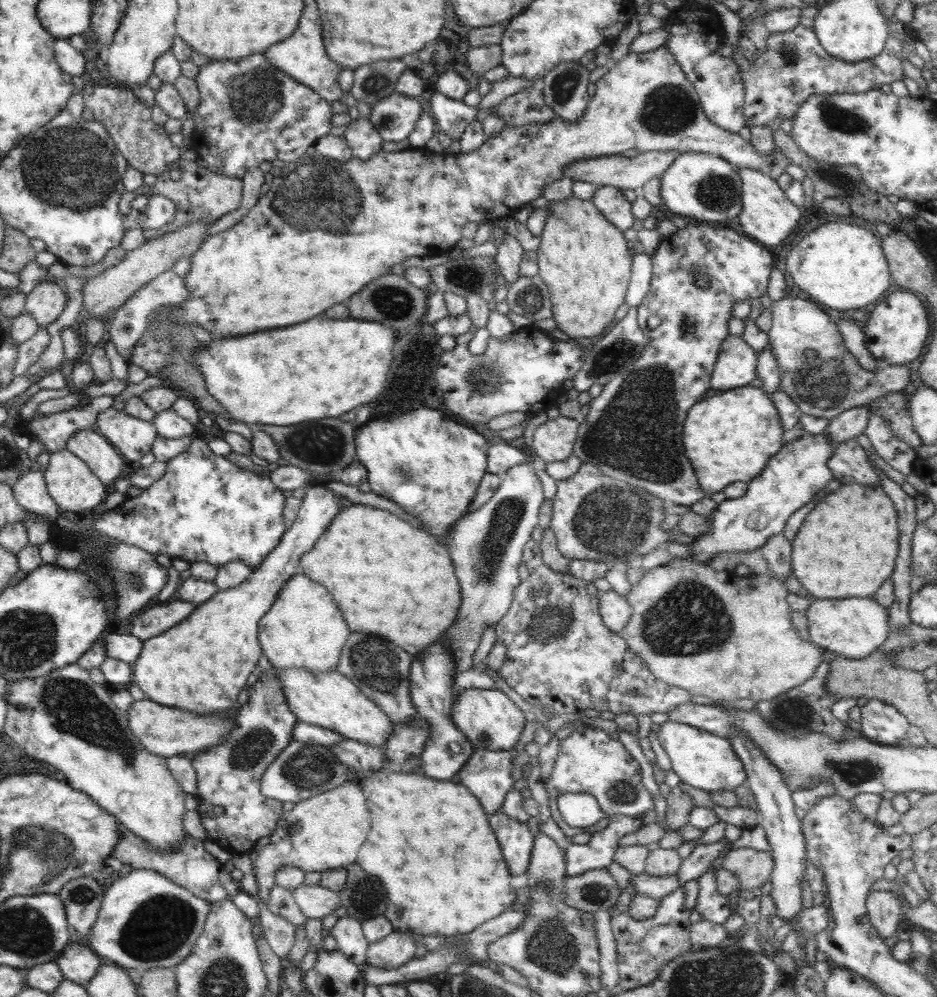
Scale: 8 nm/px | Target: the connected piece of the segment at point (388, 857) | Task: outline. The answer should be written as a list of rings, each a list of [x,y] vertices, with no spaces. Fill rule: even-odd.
[[[374,771],[362,774],[364,778],[362,782],[362,792],[370,810],[370,820],[372,820],[372,828],[368,834],[368,840],[362,844],[360,852],[358,852],[358,860],[356,864],[362,866],[362,870],[366,870],[368,874],[376,876],[382,886],[386,888],[386,898],[388,898],[388,908],[384,912],[384,917],[390,922],[394,930],[406,932],[414,932],[414,934],[424,934],[425,936],[438,936],[438,937],[453,937],[456,935],[466,934],[474,931],[480,924],[484,924],[492,918],[496,918],[511,910],[512,902],[516,899],[517,895],[511,886],[510,870],[504,860],[500,843],[497,841],[496,835],[490,823],[487,812],[482,808],[480,801],[473,795],[470,790],[462,783],[442,782],[436,778],[428,778],[422,774],[416,773],[397,773],[397,772],[381,772]]]

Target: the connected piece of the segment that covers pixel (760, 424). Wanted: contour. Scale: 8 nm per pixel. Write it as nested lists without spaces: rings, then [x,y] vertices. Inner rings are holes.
[[[750,385],[738,386],[728,389],[718,394],[718,396],[708,396],[706,400],[700,400],[698,404],[692,406],[684,420],[684,448],[686,448],[686,458],[692,464],[692,470],[696,474],[698,485],[707,496],[713,492],[722,492],[728,484],[732,482],[750,482],[758,477],[766,462],[784,445],[783,429],[773,400],[758,387]]]

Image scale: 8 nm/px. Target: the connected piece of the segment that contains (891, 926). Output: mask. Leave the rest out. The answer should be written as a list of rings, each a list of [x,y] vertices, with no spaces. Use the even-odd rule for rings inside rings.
[[[870,892],[865,903],[870,923],[881,938],[889,938],[898,930],[903,912],[891,892]]]

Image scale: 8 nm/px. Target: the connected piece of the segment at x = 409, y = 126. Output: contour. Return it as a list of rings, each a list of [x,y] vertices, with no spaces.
[[[394,91],[371,106],[369,121],[386,142],[409,138],[422,114],[422,104],[416,97]]]

